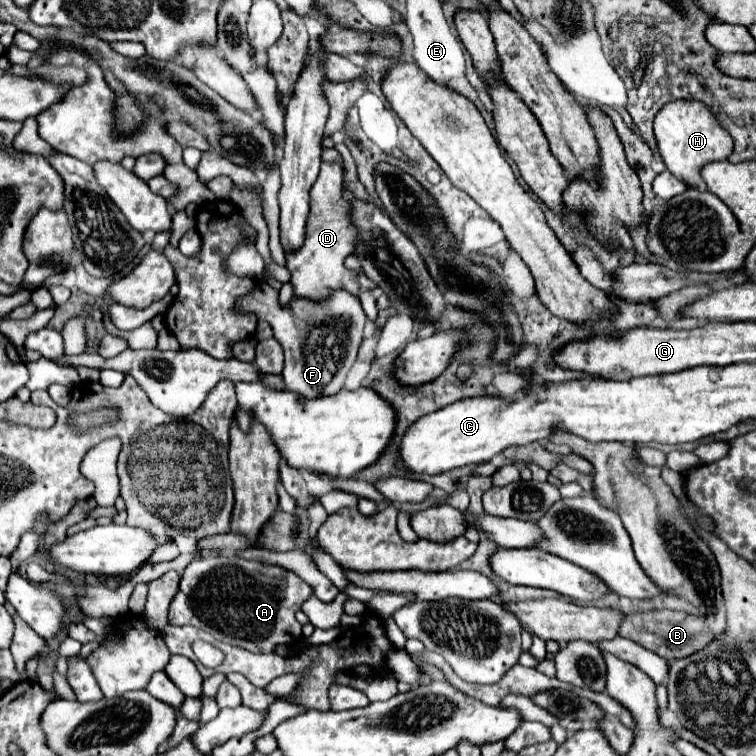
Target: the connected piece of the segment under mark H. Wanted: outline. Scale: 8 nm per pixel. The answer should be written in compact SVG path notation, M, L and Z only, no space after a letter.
M688 101L668 103L656 115L654 135L668 171L676 179L698 191L706 191L706 183L700 175L702 167L712 161L726 161L734 149L732 137L720 127L720 123L716 123L712 111L708 111L708 107L702 107L702 103L688 103Z

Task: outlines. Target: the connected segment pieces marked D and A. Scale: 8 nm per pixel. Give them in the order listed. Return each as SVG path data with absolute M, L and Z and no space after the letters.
M322 163L320 175L310 191L310 215L306 223L306 241L300 249L286 253L286 269L290 271L290 285L294 287L294 297L324 301L336 289L346 289L352 295L360 295L360 285L354 281L354 271L344 267L344 259L354 251L356 227L350 221L350 205L342 197L342 167L336 163Z
M238 555L198 557L182 575L168 619L172 625L200 627L218 641L250 649L252 653L272 653L276 645L290 645L302 637L302 625L296 621L294 613L310 597L312 587L280 565L266 565L260 561L248 563Z

